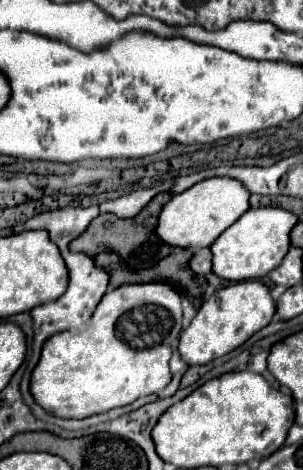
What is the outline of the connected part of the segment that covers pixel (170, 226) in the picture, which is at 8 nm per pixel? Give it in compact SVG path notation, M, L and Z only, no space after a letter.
M208 178L182 194L172 196L168 204L164 204L156 234L172 246L192 248L192 246L210 246L224 230L228 230L246 210L250 208L250 192L240 184L240 180L232 178Z

